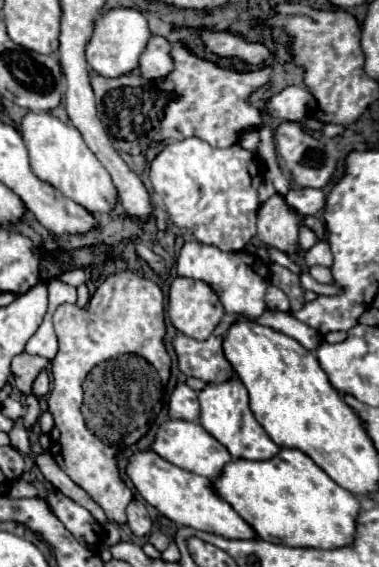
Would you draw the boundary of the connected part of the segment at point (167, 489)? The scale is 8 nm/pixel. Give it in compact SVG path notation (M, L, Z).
M154 451L136 453L130 459L130 465L126 467L126 475L138 489L144 501L154 505L162 515L172 519L178 525L186 525L198 531L208 531L226 539L254 539L256 531L232 509L232 505L220 495L216 495L212 481L206 477L200 477L196 473L190 473L186 469L180 469L172 465L170 461L162 459Z

